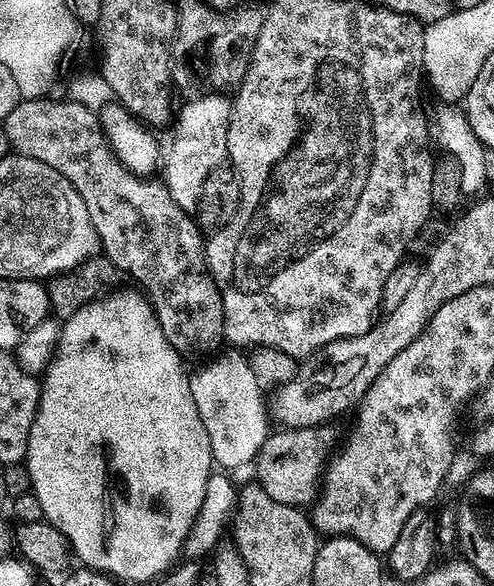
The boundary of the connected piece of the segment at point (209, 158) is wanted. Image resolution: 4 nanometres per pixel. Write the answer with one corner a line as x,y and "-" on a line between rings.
206,93
203,99
198,99
187,105
182,113
177,114
178,125
174,131
174,140
170,148
164,151
164,167
166,163
166,176
164,182
168,193
172,193
172,201
180,209
188,213
197,212
200,195
204,193
204,183
208,181
208,173
212,169
223,166
228,156
228,125
230,124
229,98
224,99
220,93

